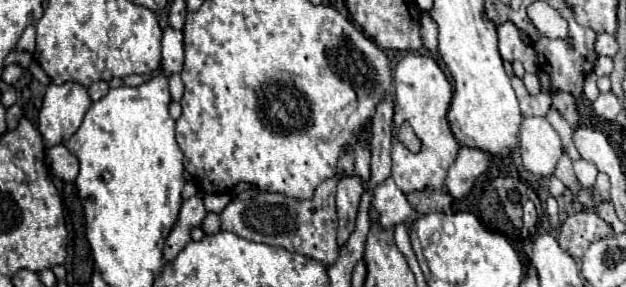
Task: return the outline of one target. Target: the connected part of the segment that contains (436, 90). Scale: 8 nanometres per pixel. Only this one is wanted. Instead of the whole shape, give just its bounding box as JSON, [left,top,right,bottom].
[393,54,459,192]

